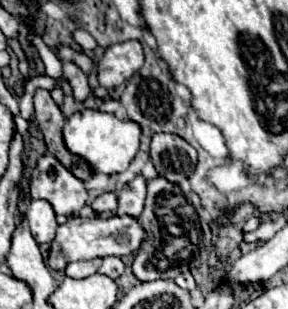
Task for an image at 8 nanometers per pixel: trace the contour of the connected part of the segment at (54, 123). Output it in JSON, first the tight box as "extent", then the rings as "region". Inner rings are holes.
{"extent":[34,88,92,180],"region":[[[40,88],[36,90],[36,94],[34,94],[34,108],[36,108],[36,122],[38,122],[38,128],[44,134],[48,152],[52,156],[56,156],[64,164],[64,168],[68,168],[74,176],[78,176],[82,180],[88,180],[90,174],[92,174],[90,168],[82,166],[80,158],[72,156],[66,150],[64,142],[62,142],[62,126],[64,126],[66,118],[60,112],[58,104],[52,100],[52,96],[50,96],[48,90],[40,90]]]}

